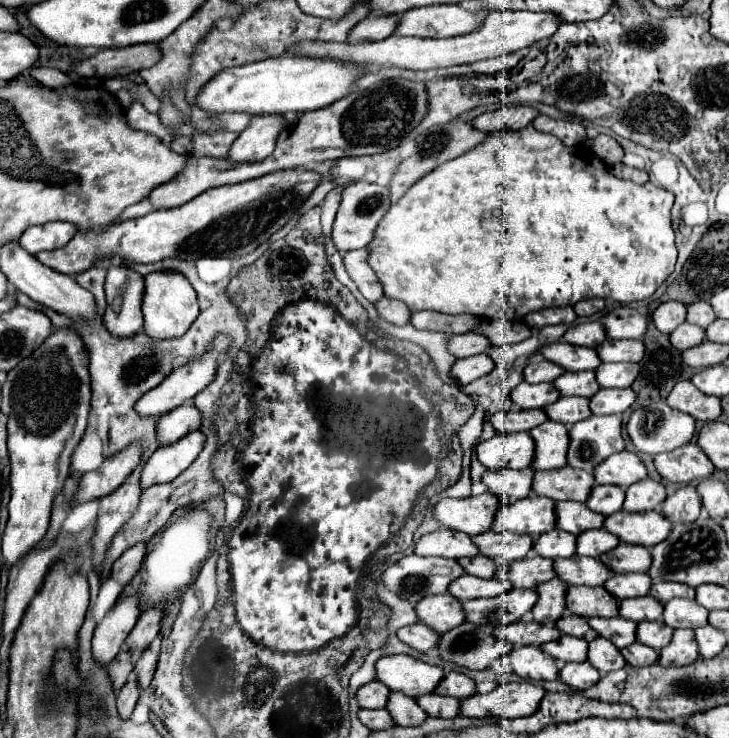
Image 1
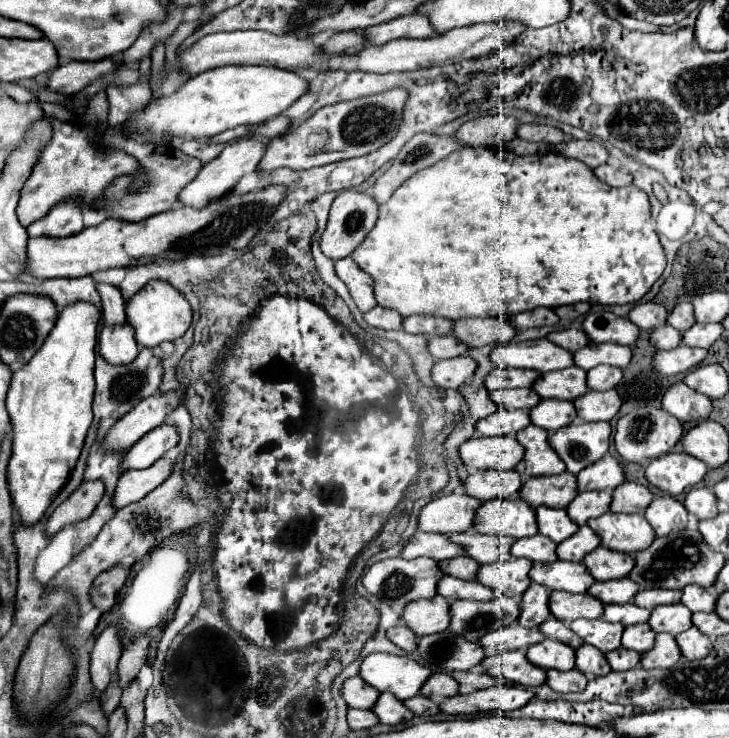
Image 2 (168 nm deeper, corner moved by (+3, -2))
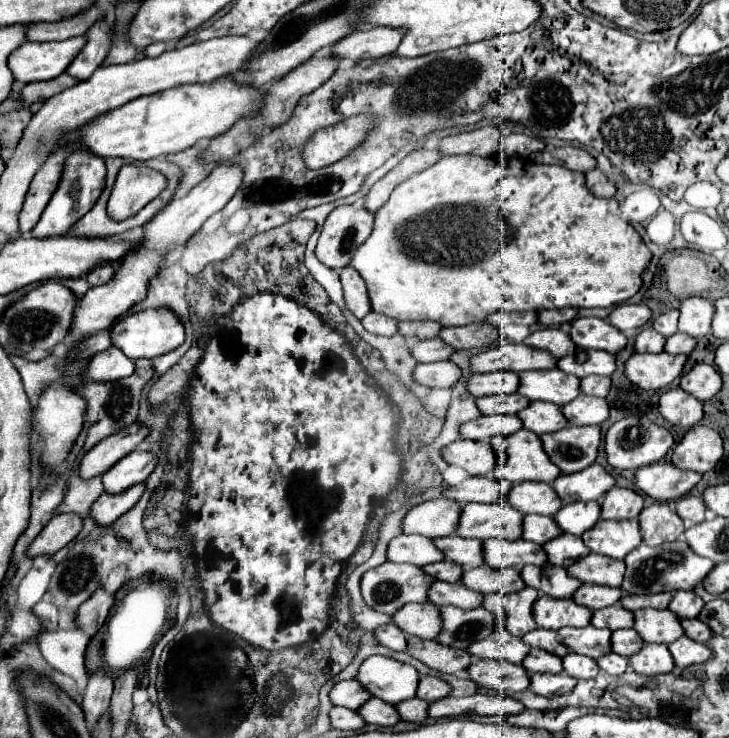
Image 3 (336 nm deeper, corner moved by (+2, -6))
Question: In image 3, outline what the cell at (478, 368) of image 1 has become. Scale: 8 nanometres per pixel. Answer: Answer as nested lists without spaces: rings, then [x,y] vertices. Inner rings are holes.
[[[451,361],[417,365],[413,371],[413,381],[425,387],[451,387],[455,381],[459,381],[459,377],[459,367]]]

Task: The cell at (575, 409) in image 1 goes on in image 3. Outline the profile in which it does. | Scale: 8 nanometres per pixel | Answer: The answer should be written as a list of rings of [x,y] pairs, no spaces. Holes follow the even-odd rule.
[[[545,401],[529,403],[529,407],[519,411],[517,417],[523,421],[525,429],[529,429],[537,435],[559,431],[567,425],[567,419],[563,417],[561,409],[557,405],[551,405],[551,403],[545,403]]]

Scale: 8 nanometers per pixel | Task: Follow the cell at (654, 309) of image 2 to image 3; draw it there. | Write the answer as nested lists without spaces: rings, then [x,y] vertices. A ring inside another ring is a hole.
[[[643,303],[641,305],[619,305],[607,317],[607,321],[623,333],[647,325],[649,319],[651,319],[651,311]]]

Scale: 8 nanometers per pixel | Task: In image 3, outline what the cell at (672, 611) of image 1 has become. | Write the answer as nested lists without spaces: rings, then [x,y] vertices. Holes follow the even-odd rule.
[[[639,609],[635,611],[633,629],[645,643],[673,643],[683,635],[679,619],[669,609]]]

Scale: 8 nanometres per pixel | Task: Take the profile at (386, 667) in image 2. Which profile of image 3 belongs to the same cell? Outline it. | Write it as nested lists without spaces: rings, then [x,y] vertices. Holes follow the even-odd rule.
[[[383,655],[367,657],[357,673],[357,681],[377,699],[397,705],[403,699],[415,697],[419,673],[405,663]]]

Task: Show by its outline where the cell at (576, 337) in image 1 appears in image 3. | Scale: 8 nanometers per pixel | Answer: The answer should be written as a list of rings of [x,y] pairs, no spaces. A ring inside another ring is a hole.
[[[545,327],[545,329],[539,329],[535,333],[531,333],[529,337],[523,339],[525,345],[533,347],[533,349],[543,349],[543,351],[549,351],[555,359],[561,359],[565,355],[571,355],[575,353],[575,343],[571,341],[571,337],[557,329],[557,327]]]

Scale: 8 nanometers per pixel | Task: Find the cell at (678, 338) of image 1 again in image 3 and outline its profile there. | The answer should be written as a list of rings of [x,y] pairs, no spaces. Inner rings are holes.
[[[645,325],[639,335],[635,337],[635,351],[637,353],[661,353],[663,351],[663,337],[651,329],[651,325]]]

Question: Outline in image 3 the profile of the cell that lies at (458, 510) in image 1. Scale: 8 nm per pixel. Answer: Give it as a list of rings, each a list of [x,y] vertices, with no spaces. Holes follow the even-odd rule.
[[[439,497],[419,503],[403,517],[403,533],[417,533],[429,539],[451,535],[457,529],[461,505]]]

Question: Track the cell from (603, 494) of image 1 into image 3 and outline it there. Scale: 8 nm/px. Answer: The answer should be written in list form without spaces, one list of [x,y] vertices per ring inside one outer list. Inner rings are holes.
[[[597,501],[569,503],[561,507],[553,519],[563,529],[563,533],[583,535],[587,529],[591,529],[591,525],[599,521],[599,503]]]

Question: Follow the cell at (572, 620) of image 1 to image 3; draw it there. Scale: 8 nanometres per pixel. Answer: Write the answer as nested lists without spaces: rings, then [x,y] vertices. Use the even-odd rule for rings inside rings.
[[[535,629],[535,631],[529,631],[521,637],[527,645],[531,647],[539,647],[547,653],[553,653],[557,657],[565,657],[569,649],[563,649],[563,645],[559,645],[559,639],[557,639],[557,633],[555,631],[549,631],[549,629]]]

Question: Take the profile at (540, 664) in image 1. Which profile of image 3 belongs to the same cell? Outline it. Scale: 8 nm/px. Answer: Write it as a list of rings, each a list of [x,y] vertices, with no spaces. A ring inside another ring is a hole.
[[[475,661],[467,667],[469,679],[479,687],[489,687],[499,693],[525,691],[529,685],[527,671],[521,665],[511,665],[505,661]]]

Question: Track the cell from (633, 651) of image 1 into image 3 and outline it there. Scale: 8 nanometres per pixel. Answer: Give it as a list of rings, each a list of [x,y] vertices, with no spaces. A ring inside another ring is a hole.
[[[607,653],[603,657],[597,659],[597,665],[601,671],[609,673],[609,675],[623,675],[625,669],[627,669],[627,657],[621,657],[621,655],[615,655],[615,653]]]

